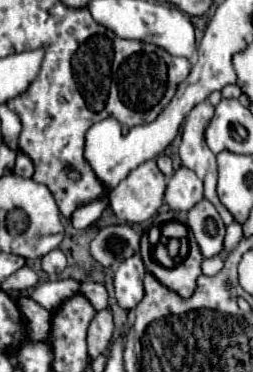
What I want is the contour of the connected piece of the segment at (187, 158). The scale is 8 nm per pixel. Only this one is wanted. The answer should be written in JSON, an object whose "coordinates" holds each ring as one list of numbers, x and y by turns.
{"coordinates":[[201,101,193,107,193,111,185,117,183,123,183,141,179,145,179,157,183,165,197,173,197,177,203,181,204,197,215,205,225,225,233,223,231,213,225,209,225,205,217,197,217,163,215,153,205,145,205,129,209,123,209,117,213,117,213,105,209,101]]}

